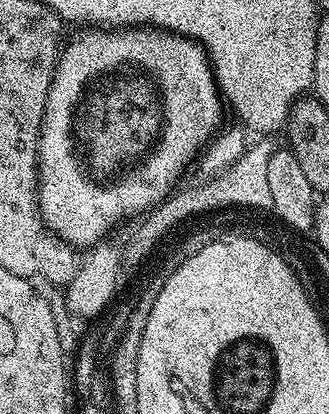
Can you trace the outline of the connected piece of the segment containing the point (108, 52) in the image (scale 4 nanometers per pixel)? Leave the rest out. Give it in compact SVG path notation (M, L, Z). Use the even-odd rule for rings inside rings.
M83 27L80 30L80 33L75 33L72 37L70 34L62 46L59 61L55 64L53 83L49 87L49 95L45 103L43 126L39 129L39 214L43 217L44 225L55 236L60 237L64 243L76 250L83 251L104 240L108 236L107 232L118 221L127 221L130 217L138 218L140 215L150 213L176 191L179 185L177 183L182 179L187 164L191 160L194 162L200 156L201 150L224 124L225 102L219 86L215 83L215 72L211 70L207 52L198 41L191 41L187 37L182 37L180 33L169 33L166 29L154 27L125 29Z

